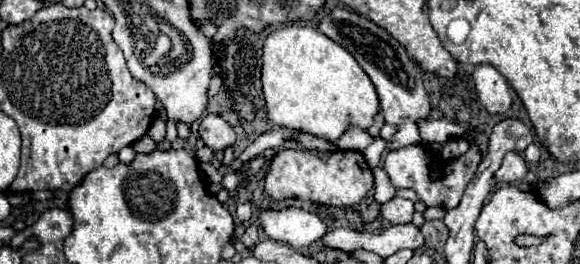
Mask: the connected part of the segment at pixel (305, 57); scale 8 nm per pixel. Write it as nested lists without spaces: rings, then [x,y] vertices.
[[[284,25],[272,31],[262,49],[262,93],[272,123],[338,141],[350,125],[370,129],[380,101],[374,83],[342,45],[314,27]]]

